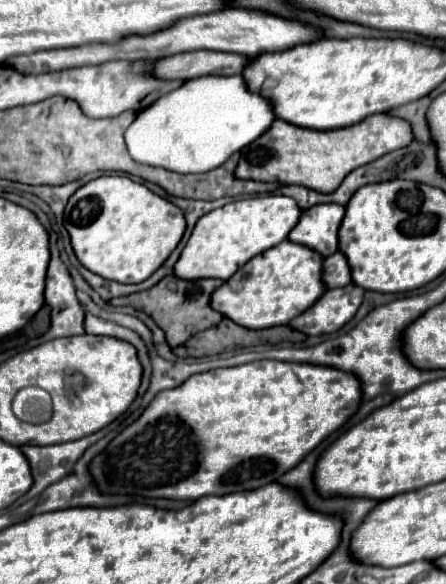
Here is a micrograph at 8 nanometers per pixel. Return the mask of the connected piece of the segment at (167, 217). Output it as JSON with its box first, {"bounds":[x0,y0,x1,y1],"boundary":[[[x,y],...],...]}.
{"bounds":[65,175,187,283],"boundary":[[[103,175],[79,187],[71,195],[65,209],[65,229],[71,235],[71,245],[77,259],[89,271],[119,283],[139,283],[149,279],[167,261],[171,251],[177,247],[177,243],[181,241],[185,233],[185,225],[187,225],[185,215],[177,205],[155,195],[145,185],[121,175]]]}

